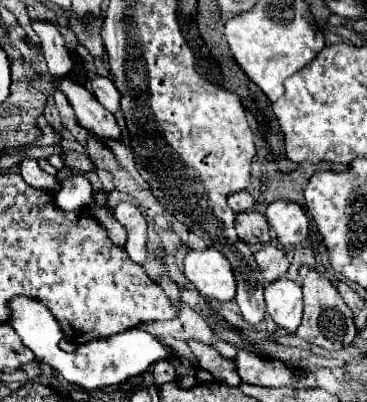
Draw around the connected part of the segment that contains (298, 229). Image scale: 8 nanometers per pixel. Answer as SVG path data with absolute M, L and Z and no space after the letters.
M278 198L270 202L266 218L284 248L296 246L308 238L308 216L304 208L292 200Z

